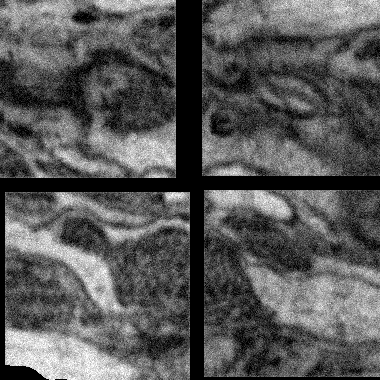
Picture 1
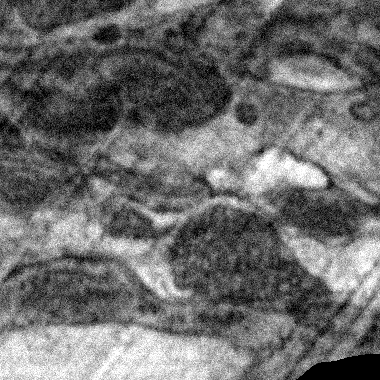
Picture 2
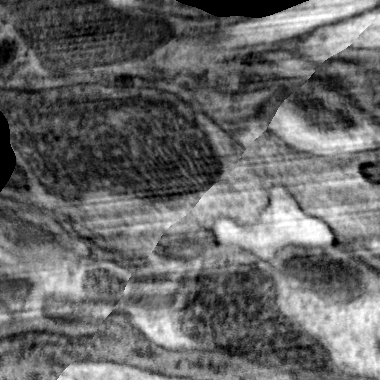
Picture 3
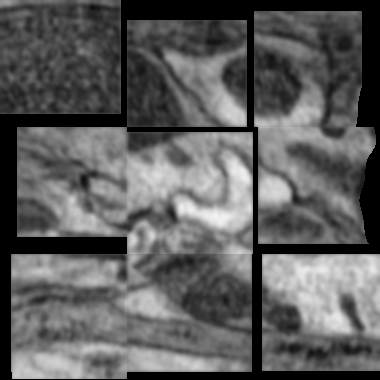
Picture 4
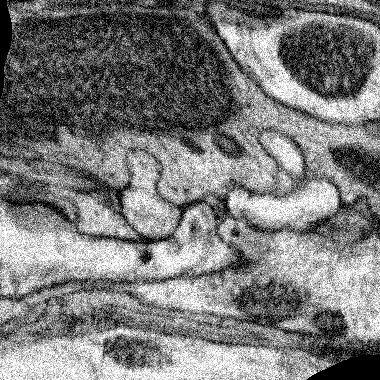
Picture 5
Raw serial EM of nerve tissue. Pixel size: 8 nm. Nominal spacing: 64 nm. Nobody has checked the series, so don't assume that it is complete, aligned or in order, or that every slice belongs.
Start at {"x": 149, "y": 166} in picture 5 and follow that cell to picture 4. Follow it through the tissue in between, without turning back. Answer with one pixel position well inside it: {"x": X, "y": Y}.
{"x": 110, "y": 192}

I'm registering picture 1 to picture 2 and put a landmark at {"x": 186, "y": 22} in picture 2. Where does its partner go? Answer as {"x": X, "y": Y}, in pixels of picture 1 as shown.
{"x": 166, "y": 14}

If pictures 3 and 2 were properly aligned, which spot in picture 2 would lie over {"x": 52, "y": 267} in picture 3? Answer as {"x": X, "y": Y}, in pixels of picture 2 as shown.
{"x": 69, "y": 207}

